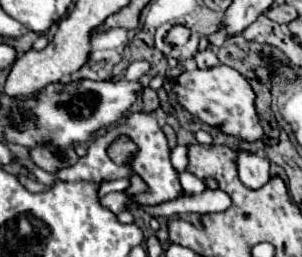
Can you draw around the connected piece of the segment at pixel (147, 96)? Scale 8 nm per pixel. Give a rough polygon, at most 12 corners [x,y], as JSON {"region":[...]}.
{"region":[[144,89],[142,111],[152,113],[160,107],[158,93]]}

